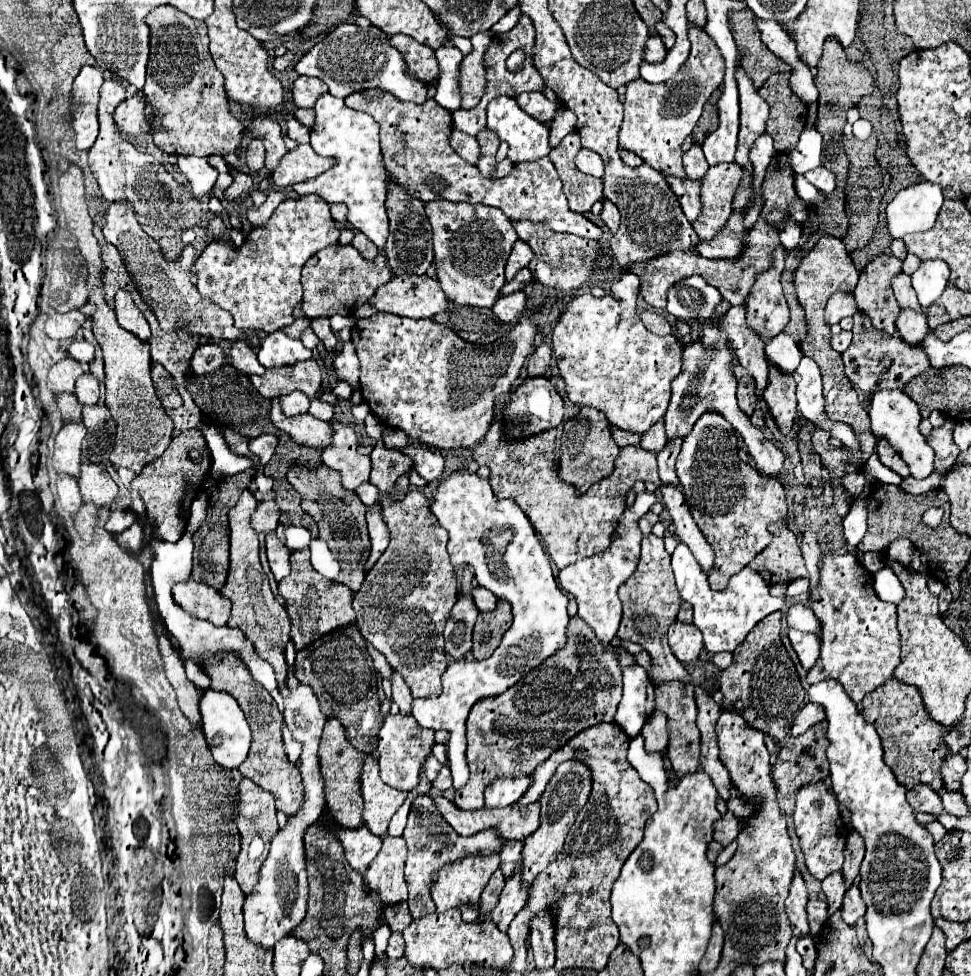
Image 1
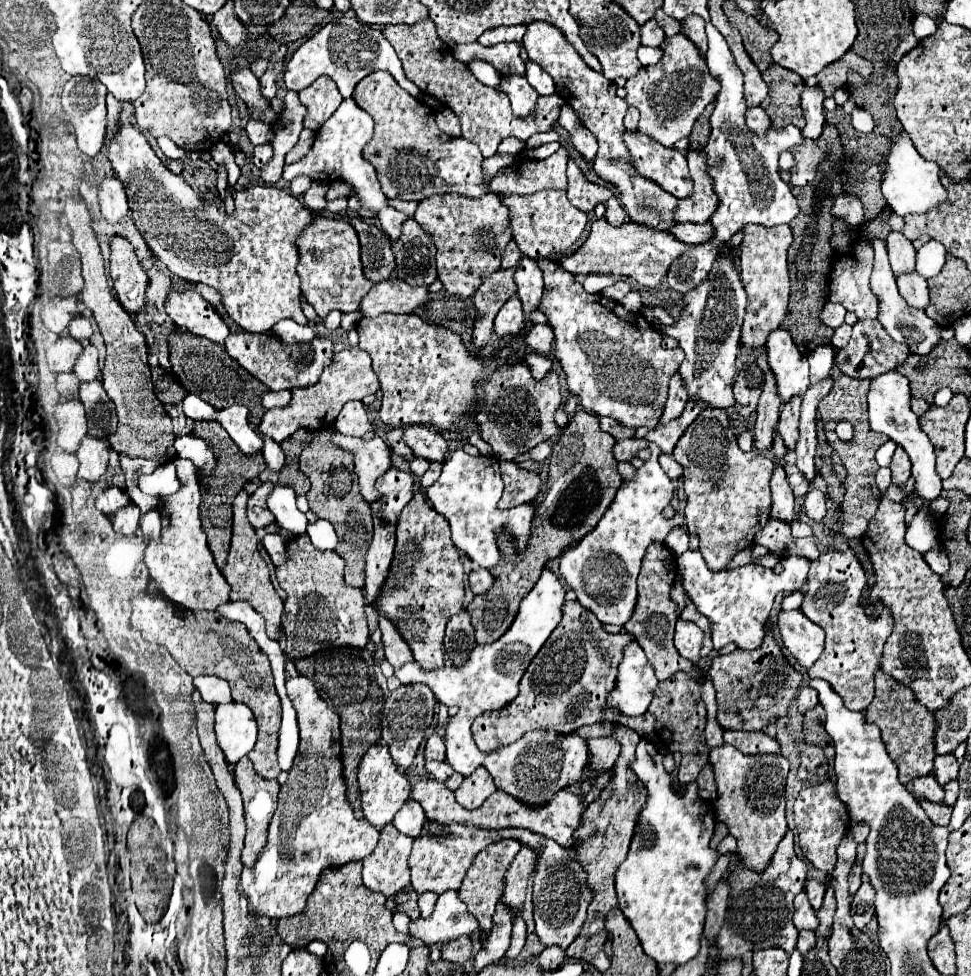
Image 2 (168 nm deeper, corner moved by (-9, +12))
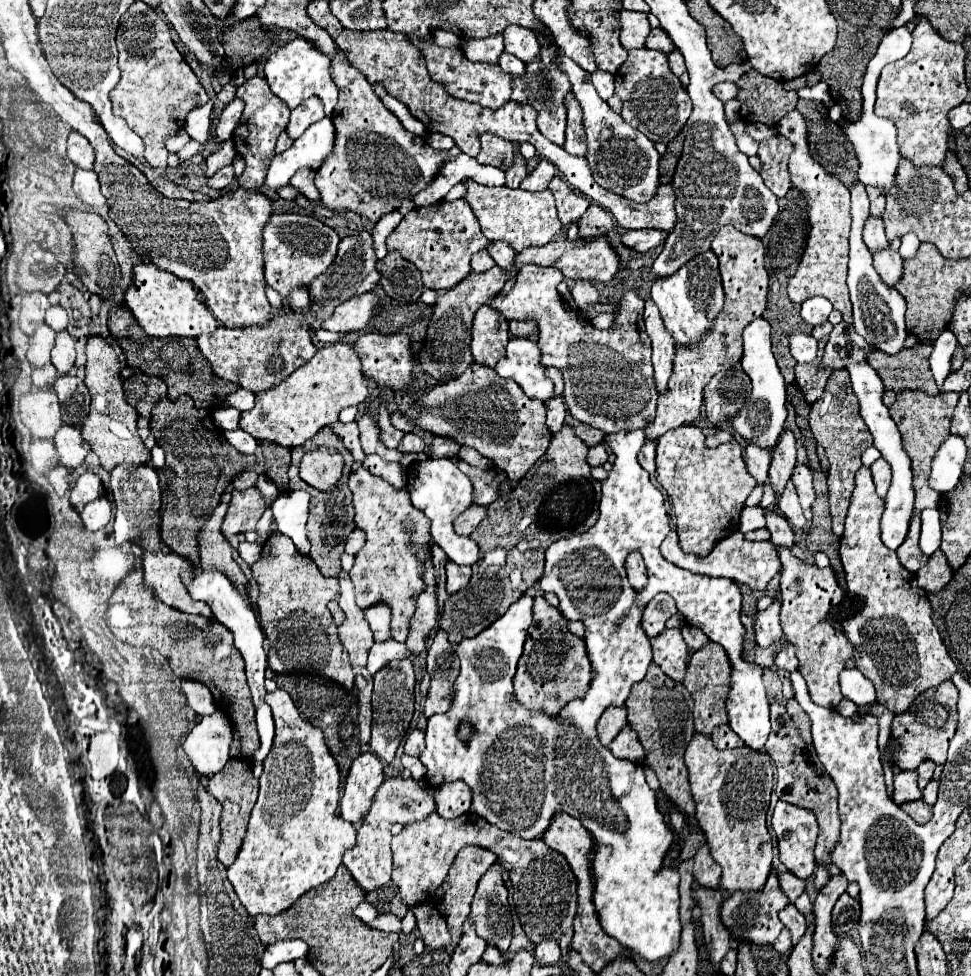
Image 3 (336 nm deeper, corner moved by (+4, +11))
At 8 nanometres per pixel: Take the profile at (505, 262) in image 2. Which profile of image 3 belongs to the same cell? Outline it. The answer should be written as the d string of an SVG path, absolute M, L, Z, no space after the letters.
M482 250L482 252L478 252L478 254L472 256L470 266L472 266L474 272L486 272L488 268L494 266L494 260L492 260L492 256L488 254L488 250Z

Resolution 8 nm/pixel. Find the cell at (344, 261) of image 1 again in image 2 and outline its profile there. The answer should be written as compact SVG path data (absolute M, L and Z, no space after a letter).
M317 217L311 223L311 227L303 229L303 235L299 235L297 245L297 275L301 279L301 293L307 299L307 303L317 311L317 315L323 319L333 309L341 313L357 311L361 299L369 293L373 283L363 277L359 239L351 223L345 219Z

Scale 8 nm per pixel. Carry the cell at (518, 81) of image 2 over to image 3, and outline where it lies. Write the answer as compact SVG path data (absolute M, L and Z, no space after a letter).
M410 36L412 44L426 56L426 66L430 66L430 76L434 76L434 80L446 84L446 90L452 96L458 96L462 100L472 100L478 102L486 108L498 110L502 108L506 102L510 102L512 96L512 76L504 74L500 70L500 66L490 66L490 64L474 64L470 62L466 56L462 56L458 50L450 50L450 48L440 48L436 44L430 44L428 40L414 40L414 36Z

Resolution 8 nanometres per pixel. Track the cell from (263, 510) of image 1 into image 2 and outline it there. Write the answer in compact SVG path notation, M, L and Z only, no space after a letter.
M261 483L261 487L249 497L249 503L247 503L247 519L249 519L251 527L255 527L255 529L267 527L267 525L271 525L275 521L273 515L271 515L271 511L265 505L267 495L271 493L271 489L273 489L271 483Z

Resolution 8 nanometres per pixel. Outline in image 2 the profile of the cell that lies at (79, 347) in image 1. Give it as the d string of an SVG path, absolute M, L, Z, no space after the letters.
M77 315L77 317L73 317L71 319L71 323L67 325L67 329L69 329L69 335L73 337L73 339L77 339L77 341L89 341L89 337L91 337L91 323L89 323L89 319L85 319L85 317L81 317L81 315Z

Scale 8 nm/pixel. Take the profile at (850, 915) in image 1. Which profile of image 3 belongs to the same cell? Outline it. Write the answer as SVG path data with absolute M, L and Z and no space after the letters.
M844 892L832 912L832 924L834 924L834 932L838 936L846 934L848 930L852 930L858 924L860 918L860 902L856 898L852 898L848 892Z

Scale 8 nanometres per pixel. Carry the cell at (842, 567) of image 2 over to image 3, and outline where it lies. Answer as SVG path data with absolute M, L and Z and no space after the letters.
M772 544L782 560L782 630L783 639L769 647L746 648L744 656L748 662L756 662L760 666L770 667L774 664L774 656L782 644L791 643L798 646L798 670L808 682L810 696L816 704L824 708L834 708L838 702L844 698L840 692L840 682L838 676L844 670L844 662L854 656L854 646L846 638L846 634L836 628L828 614L830 608L836 606L842 600L842 586L836 580L836 574L832 572L830 566L818 568L816 564L804 564L800 558L796 558L790 548Z

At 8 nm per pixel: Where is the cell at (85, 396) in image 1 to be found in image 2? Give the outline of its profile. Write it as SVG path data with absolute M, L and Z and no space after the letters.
M87 345L81 355L75 359L73 373L79 381L91 381L99 377L99 365L97 365L97 349L93 345Z

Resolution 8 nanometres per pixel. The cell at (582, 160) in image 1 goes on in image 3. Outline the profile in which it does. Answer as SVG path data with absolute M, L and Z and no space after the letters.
M542 48L542 60L534 64L526 64L526 76L514 78L514 98L528 104L538 104L538 130L554 144L564 146L566 142L566 108L564 108L564 96L570 90L570 82L566 80L566 74L558 70L558 66L552 62L550 50Z

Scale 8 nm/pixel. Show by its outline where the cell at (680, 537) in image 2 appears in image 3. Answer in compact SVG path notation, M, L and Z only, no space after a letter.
M672 528L670 534L664 538L660 552L666 560L670 560L672 564L678 564L680 568L686 568L690 572L696 574L708 574L708 576L722 576L722 578L732 578L732 580L740 580L740 584L748 584L754 590L766 590L766 584L770 582L770 578L780 570L780 560L778 554L774 552L774 548L770 548L770 542L746 542L746 538L742 536L742 532L734 532L734 536L728 536L726 540L720 540L714 550L710 552L710 556L706 558L698 558L695 554L684 554L682 548L678 546L678 536L676 530Z

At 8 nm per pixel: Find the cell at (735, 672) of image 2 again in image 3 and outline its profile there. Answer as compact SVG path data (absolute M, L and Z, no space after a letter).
M708 642L704 648L696 650L688 662L688 672L684 678L684 686L694 698L694 726L698 734L712 736L714 728L728 724L726 714L726 696L730 692L730 680L732 680L732 666L728 660L728 654L724 648L716 642Z

